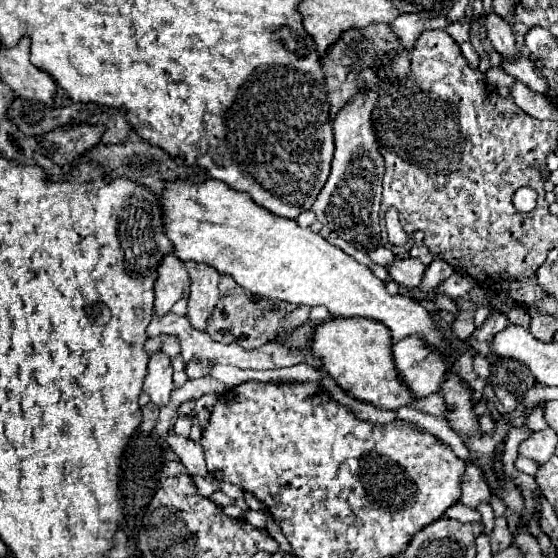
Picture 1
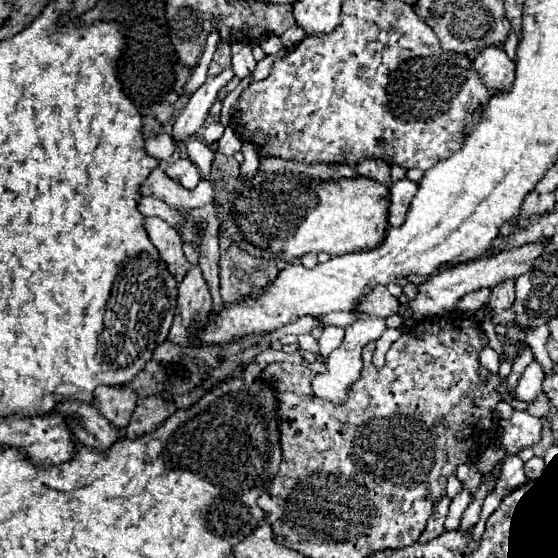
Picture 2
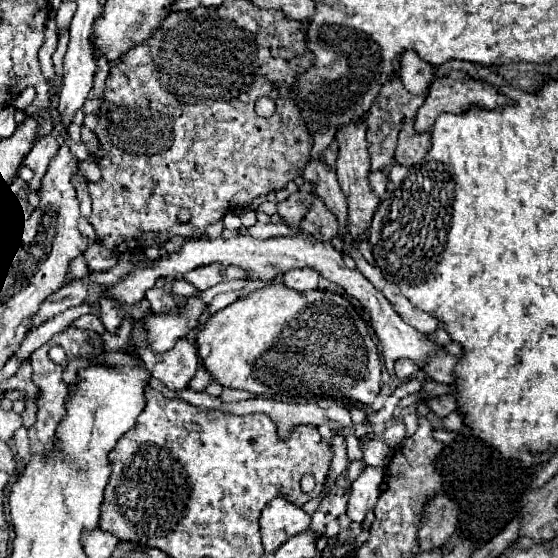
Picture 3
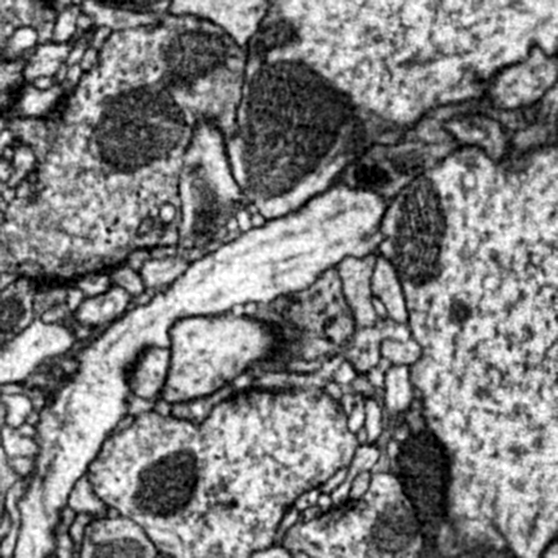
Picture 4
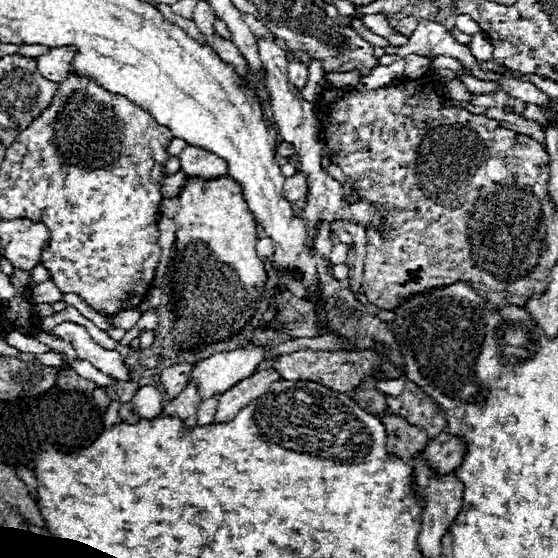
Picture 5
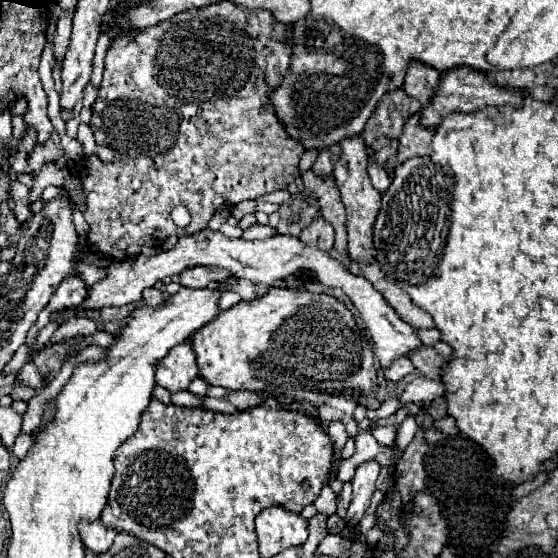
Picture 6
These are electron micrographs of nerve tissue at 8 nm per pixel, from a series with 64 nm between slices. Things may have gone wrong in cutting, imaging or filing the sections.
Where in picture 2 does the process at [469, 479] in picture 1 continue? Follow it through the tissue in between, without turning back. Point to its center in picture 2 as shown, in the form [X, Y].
[495, 67]

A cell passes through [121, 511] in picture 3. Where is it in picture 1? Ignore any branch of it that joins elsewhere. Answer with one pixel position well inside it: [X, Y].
[346, 492]

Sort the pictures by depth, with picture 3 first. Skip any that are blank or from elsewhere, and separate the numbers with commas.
3, 6, 5, 2, 4, 1

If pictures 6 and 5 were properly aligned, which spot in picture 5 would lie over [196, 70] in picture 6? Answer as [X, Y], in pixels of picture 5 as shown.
[497, 225]

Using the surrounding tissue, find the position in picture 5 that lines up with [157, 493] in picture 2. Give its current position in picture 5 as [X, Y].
[493, 401]

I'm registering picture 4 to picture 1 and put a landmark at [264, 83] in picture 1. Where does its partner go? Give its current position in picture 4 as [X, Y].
[293, 83]

